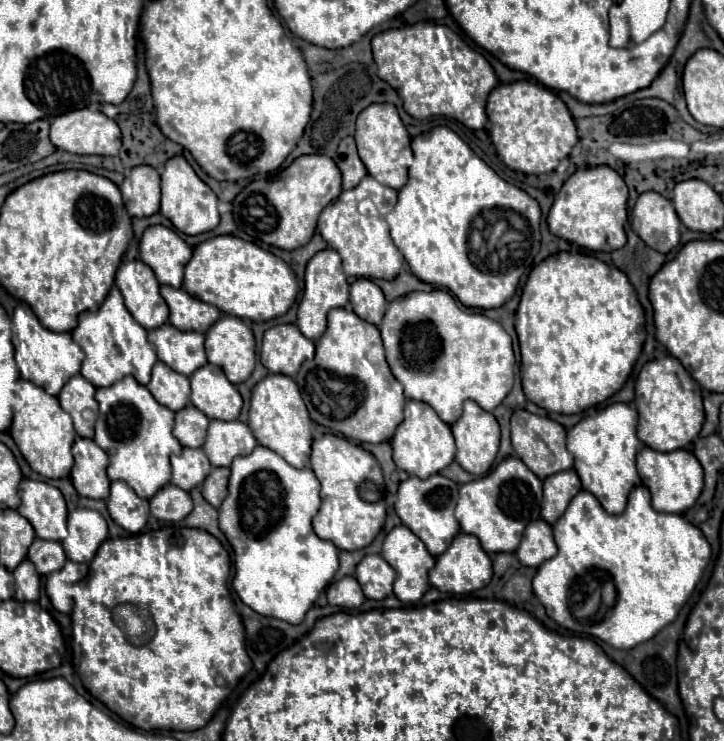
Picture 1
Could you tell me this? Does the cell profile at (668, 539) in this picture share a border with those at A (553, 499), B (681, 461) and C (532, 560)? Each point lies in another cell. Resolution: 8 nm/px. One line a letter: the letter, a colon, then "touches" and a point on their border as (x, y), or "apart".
A: touches (567, 506)
B: touches (653, 506)
C: touches (555, 545)

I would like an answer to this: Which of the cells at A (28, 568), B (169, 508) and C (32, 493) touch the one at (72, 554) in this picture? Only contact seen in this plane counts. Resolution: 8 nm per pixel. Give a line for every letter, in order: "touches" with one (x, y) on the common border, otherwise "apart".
A: apart
B: apart
C: touches (66, 527)

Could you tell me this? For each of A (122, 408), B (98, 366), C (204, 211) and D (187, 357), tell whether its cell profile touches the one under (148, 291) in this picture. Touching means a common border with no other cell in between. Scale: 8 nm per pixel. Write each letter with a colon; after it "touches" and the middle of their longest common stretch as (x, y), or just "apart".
A: apart
B: touches (127, 308)
C: apart
D: touches (158, 327)

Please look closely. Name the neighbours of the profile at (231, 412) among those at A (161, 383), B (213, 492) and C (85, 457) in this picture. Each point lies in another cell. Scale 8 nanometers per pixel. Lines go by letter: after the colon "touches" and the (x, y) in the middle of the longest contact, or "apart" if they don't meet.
A: touches (190, 390)
B: apart
C: apart

